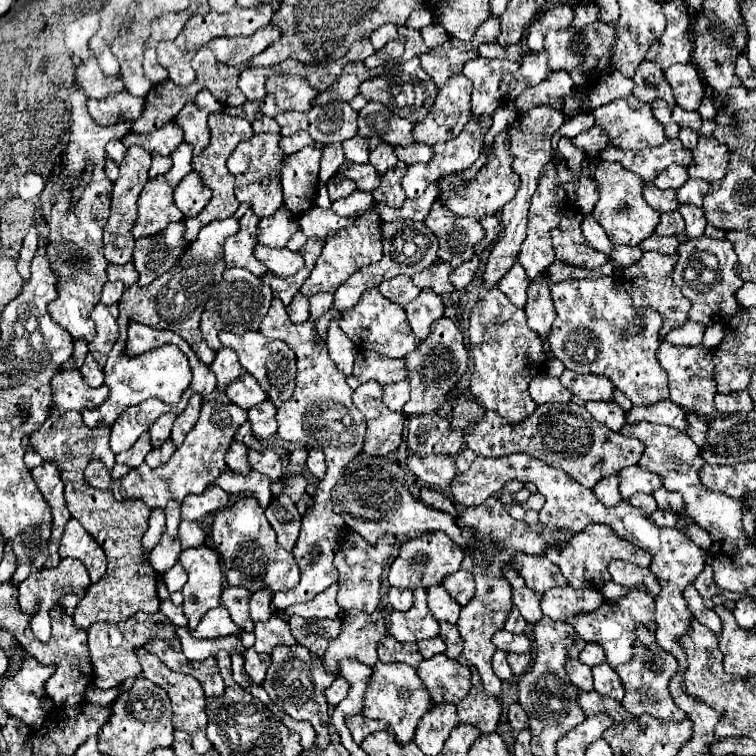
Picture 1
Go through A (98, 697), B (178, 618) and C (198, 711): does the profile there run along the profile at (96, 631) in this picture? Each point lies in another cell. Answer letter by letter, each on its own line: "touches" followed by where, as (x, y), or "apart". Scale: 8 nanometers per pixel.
A: touches (102, 688)
B: touches (168, 618)
C: touches (138, 660)

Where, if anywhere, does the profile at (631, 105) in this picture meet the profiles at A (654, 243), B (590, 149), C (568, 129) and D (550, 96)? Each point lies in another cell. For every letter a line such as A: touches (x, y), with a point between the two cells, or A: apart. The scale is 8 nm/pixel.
A: apart
B: touches (604, 131)
C: touches (594, 116)
D: apart

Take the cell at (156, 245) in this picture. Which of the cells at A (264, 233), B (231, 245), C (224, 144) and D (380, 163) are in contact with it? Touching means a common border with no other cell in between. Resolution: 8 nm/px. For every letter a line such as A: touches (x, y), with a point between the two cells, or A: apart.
A: apart
B: apart
C: touches (184, 232)
D: apart

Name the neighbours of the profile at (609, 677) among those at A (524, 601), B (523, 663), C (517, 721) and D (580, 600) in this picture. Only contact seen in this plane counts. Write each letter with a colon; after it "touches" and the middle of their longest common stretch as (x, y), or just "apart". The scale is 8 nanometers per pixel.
A: apart
B: apart
C: apart
D: apart

